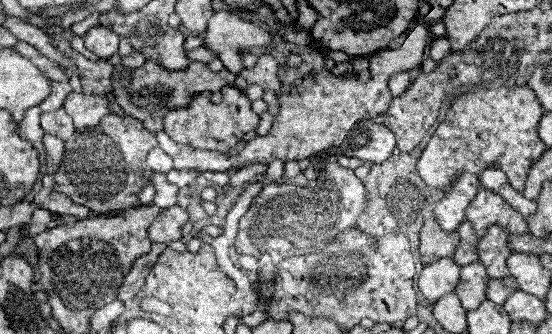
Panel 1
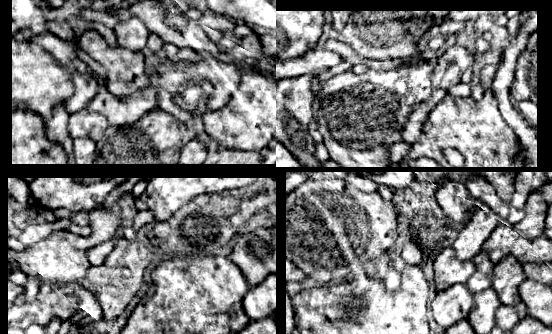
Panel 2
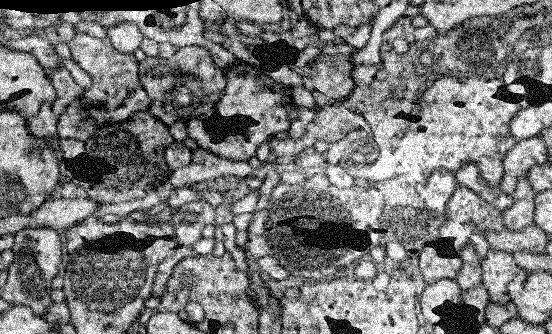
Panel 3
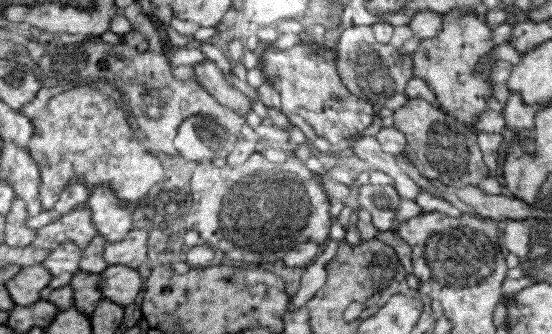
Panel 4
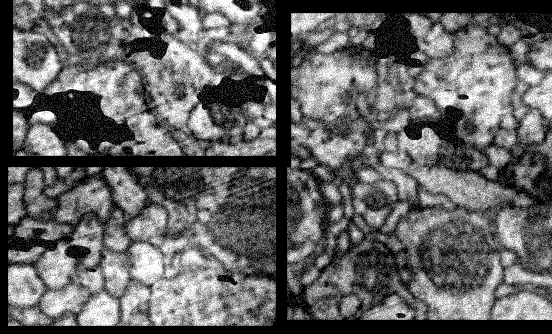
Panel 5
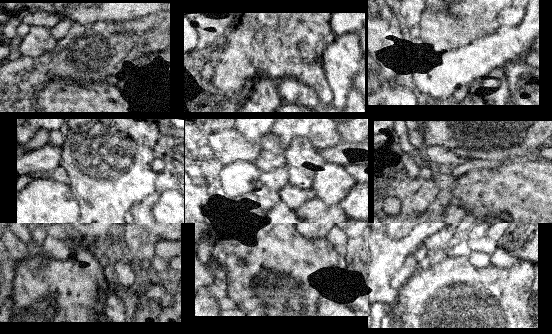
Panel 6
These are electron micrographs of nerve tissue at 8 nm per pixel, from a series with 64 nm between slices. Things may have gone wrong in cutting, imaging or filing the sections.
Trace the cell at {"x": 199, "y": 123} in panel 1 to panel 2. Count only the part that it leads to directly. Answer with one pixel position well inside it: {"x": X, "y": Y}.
{"x": 257, "y": 111}

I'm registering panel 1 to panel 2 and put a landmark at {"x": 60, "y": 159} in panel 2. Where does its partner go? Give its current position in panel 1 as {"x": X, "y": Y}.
{"x": 29, "y": 157}

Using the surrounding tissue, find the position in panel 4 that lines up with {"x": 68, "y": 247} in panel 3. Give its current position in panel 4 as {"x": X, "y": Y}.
{"x": 499, "y": 235}

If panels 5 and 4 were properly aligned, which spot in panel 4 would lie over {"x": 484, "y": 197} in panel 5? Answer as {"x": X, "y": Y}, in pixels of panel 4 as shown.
{"x": 486, "y": 208}

